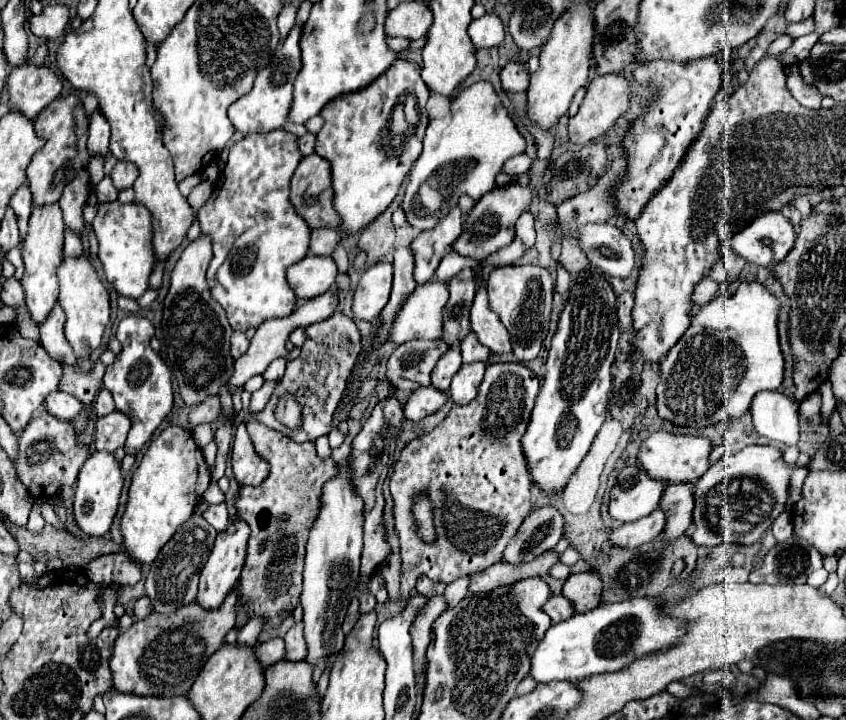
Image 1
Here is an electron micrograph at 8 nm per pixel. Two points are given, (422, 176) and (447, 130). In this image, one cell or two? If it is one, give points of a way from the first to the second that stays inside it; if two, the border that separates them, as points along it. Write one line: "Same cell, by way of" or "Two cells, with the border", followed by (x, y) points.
Same cell, by way of (436, 156)

